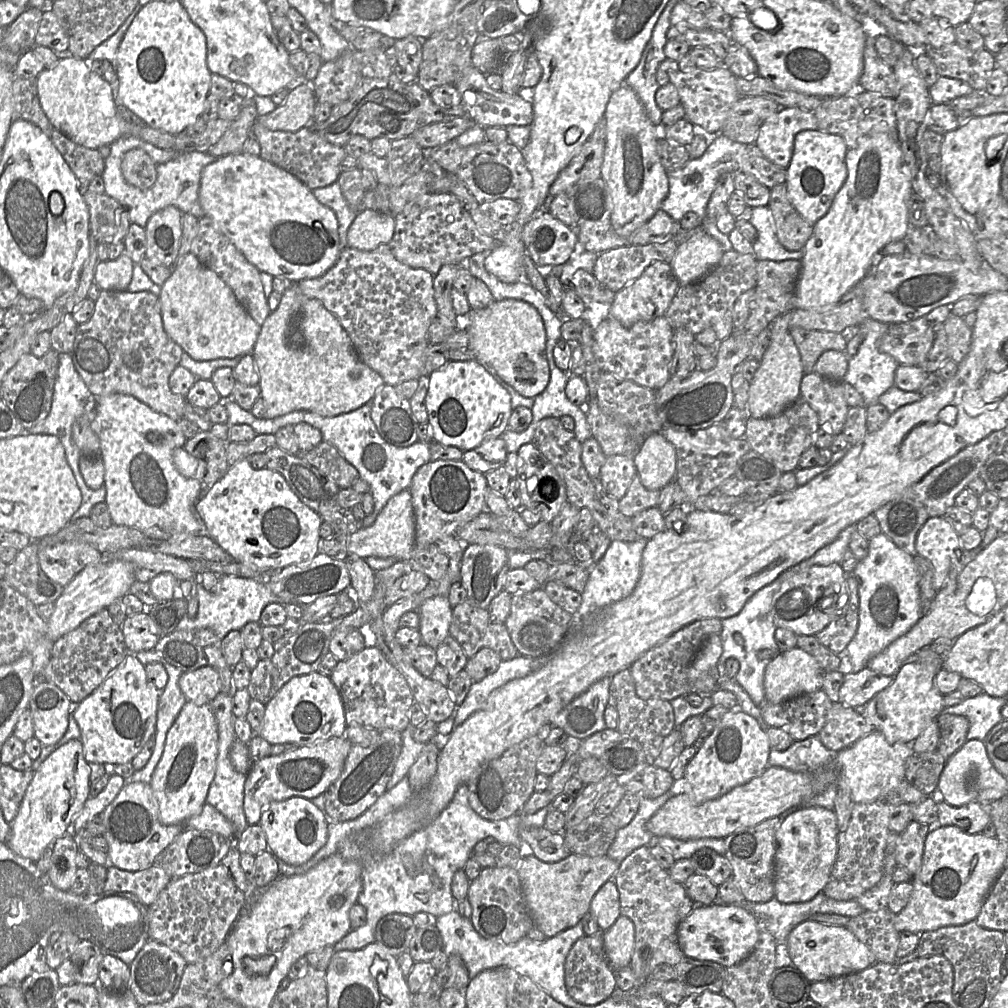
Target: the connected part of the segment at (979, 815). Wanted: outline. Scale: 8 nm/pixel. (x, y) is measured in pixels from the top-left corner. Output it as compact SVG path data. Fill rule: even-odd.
M940 799L937 803L936 825L957 826L968 834L977 834L990 822L989 813L978 802L970 802L959 807Z

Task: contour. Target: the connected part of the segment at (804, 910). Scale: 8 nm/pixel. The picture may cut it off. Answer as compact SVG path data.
M820 892L806 902L781 903L775 897L764 903L746 903L758 920L761 931L770 933L777 942L785 942L790 931L815 914L838 914L855 917L865 909L856 900L839 901Z

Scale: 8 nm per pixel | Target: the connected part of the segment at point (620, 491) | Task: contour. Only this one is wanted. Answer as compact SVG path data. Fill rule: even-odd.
M615 455L606 459L598 479L605 492L619 501L626 494L636 476L634 458Z

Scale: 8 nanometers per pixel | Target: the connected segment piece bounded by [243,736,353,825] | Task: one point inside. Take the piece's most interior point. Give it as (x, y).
(307, 771)

